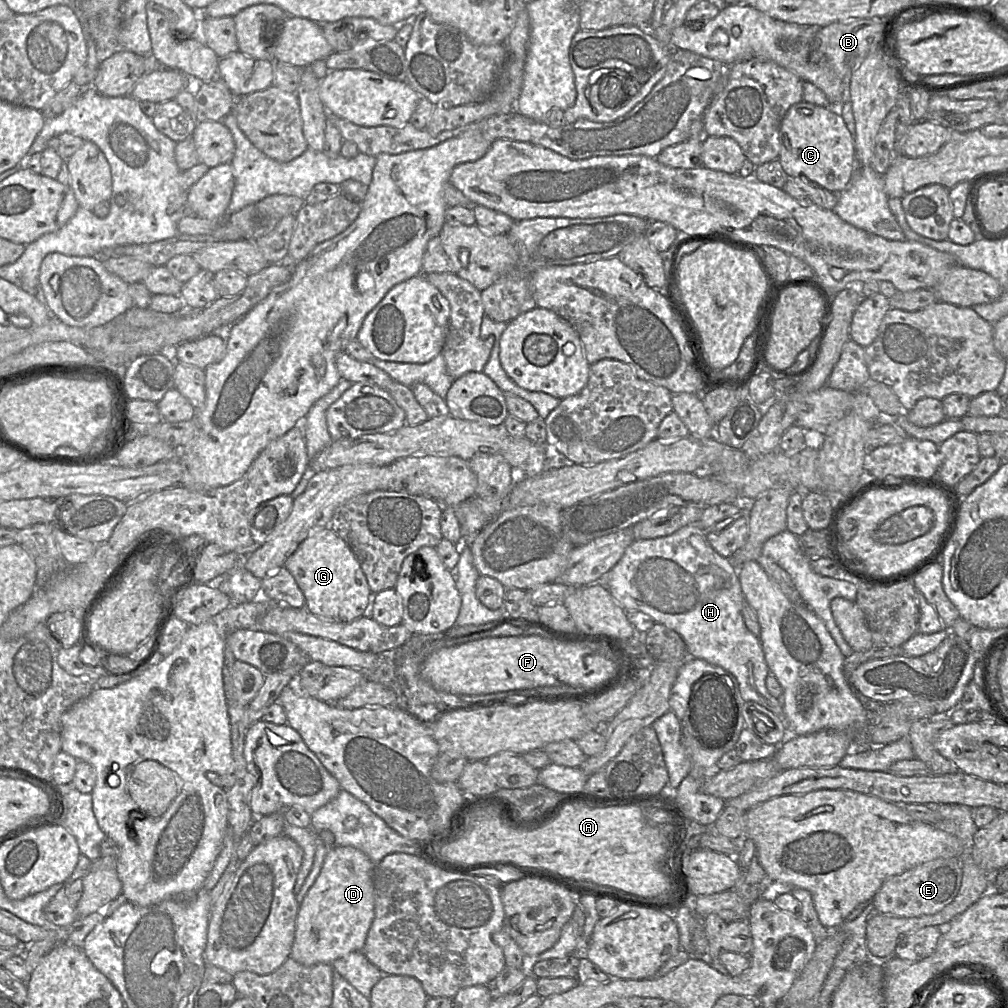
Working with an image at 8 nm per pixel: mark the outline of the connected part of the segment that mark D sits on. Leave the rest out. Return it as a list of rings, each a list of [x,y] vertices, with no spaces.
[[[336,846],[326,855],[314,884],[298,906],[290,957],[309,966],[332,962],[350,952],[362,951],[374,919],[375,864],[362,851]]]

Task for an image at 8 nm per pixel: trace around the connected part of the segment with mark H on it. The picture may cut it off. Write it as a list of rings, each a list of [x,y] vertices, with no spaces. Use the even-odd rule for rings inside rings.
[[[698,524],[686,525],[669,536],[635,540],[606,574],[606,587],[626,612],[642,612],[649,615],[655,624],[662,624],[676,632],[683,639],[689,657],[705,660],[731,673],[738,682],[743,701],[756,702],[786,722],[781,698],[773,697],[766,687],[766,677],[770,670],[760,640],[744,623],[742,605],[745,599],[737,567],[710,546],[706,531]]]

